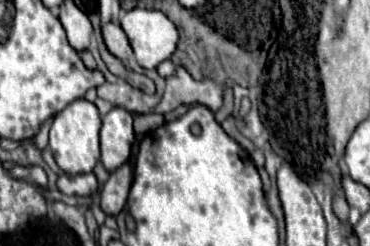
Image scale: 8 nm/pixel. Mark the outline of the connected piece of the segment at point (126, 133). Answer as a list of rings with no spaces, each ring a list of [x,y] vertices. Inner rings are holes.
[[[115,106],[103,116],[101,126],[101,162],[109,172],[117,170],[129,160],[131,142],[135,142],[133,116],[125,108]]]

